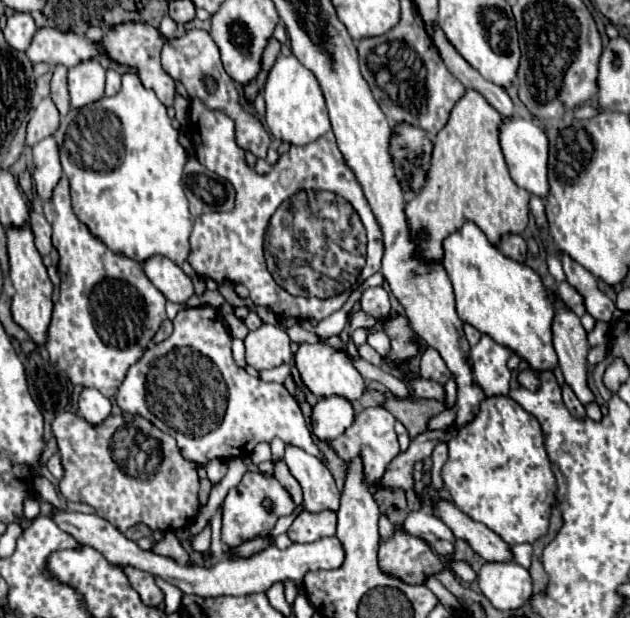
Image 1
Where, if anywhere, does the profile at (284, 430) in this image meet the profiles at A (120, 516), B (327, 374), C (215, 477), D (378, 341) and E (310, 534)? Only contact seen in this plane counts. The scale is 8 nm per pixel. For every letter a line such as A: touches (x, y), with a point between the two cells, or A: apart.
A: touches (165, 432)
B: apart
C: touches (215, 459)
D: apart
E: apart

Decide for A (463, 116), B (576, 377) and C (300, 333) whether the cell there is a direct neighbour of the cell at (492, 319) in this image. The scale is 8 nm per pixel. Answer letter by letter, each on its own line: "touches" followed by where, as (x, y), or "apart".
A: touches (460, 229)
B: touches (551, 330)
C: apart

